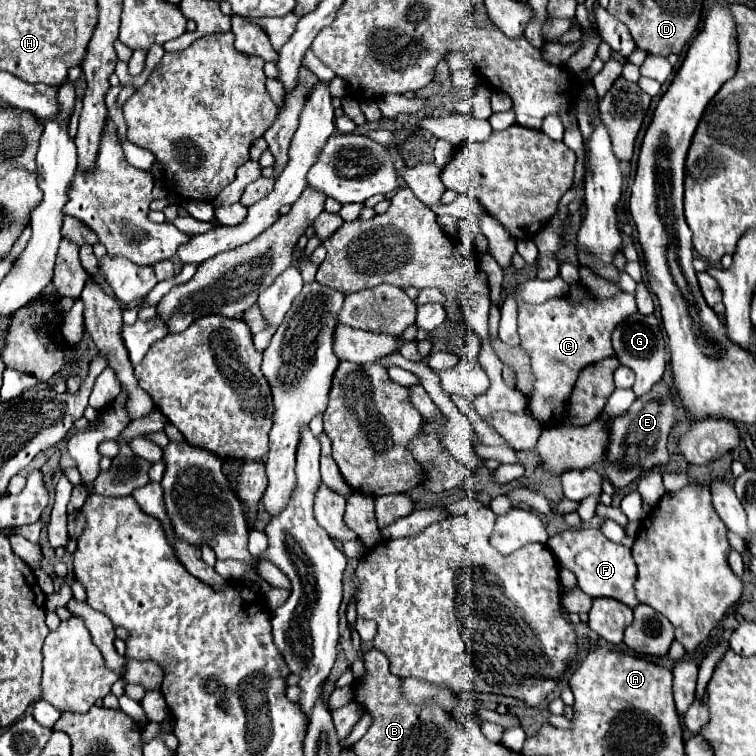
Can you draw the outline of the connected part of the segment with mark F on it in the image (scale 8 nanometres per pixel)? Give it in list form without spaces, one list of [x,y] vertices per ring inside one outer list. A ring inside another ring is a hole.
[[[583,527],[583,529],[567,529],[563,533],[553,535],[547,541],[547,547],[553,551],[561,567],[567,567],[575,573],[579,587],[589,597],[611,597],[621,603],[627,603],[627,607],[635,609],[639,605],[639,599],[635,595],[635,581],[637,581],[637,567],[635,559],[631,555],[629,547],[617,545],[609,541],[601,529],[597,527]]]

